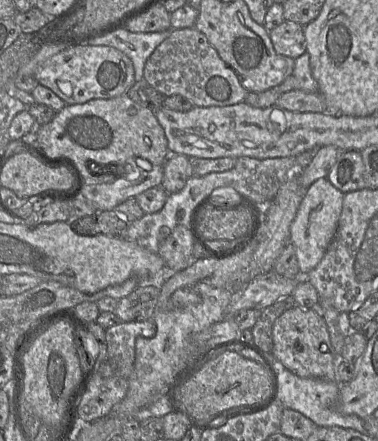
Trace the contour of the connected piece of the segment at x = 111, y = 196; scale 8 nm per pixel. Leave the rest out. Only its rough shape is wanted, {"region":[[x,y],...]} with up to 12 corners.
{"region":[[137,158],[135,172],[84,184],[97,211],[161,186],[164,167]]}

